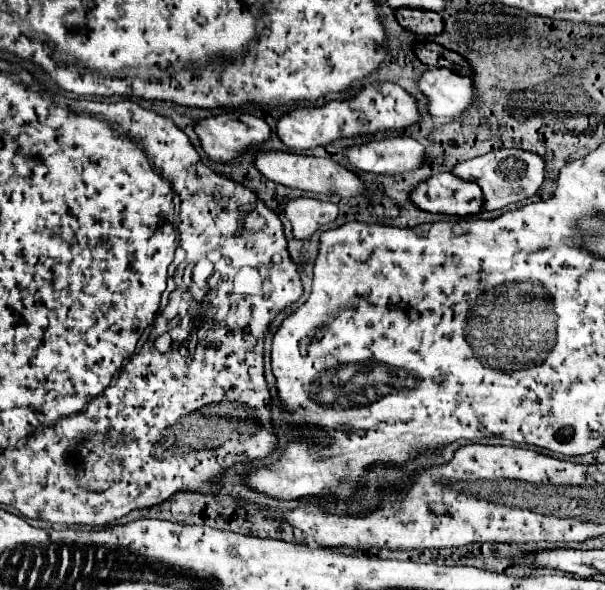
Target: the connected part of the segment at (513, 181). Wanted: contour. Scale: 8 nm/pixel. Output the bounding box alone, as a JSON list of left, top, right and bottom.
[452,147,544,211]

